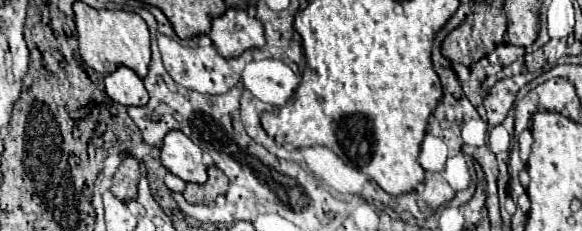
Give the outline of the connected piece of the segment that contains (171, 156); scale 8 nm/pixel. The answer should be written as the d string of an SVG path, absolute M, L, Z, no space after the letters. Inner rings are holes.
M171 130L161 148L161 164L177 178L193 184L207 182L207 168L201 160L201 148L181 130Z

